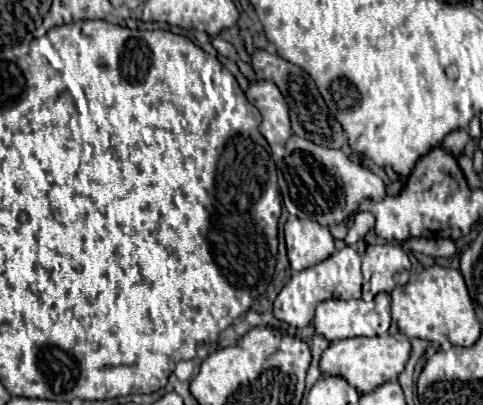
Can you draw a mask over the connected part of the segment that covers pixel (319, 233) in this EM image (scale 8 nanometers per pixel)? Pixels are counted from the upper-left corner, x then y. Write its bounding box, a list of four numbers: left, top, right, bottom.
[284,217,334,271]

